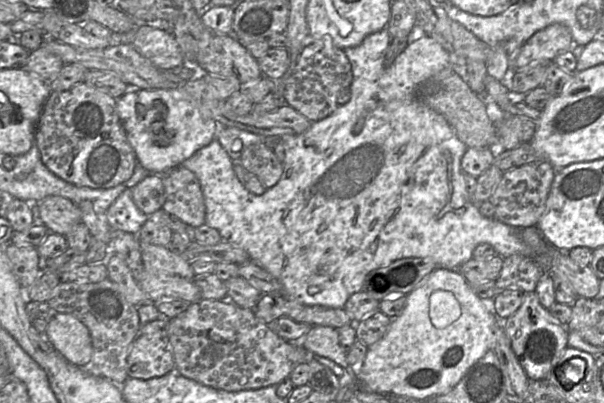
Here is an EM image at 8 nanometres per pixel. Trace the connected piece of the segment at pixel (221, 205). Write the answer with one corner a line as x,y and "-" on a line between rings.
387,29
368,35
360,45
344,49
344,54
351,63
353,80
349,87
351,98
349,102
340,105
328,117
312,122
310,127
297,135
282,135
280,142
285,145
286,157
283,162
283,173
279,182
266,190
262,195
255,195
248,191
239,181
234,171
234,162
238,162
243,152
251,145
264,142
266,136
255,134
238,128
220,127
216,139
185,160
181,166
192,171
200,181
206,205
205,224
215,228
223,241
238,246
249,253
251,261
259,263
274,275
283,286
283,293
295,301
305,305
320,305
331,308
344,308
349,297
363,291
366,276
376,269
386,267
401,258
431,258
439,268
458,270
471,258
474,249
482,243
491,244
497,254
506,258
519,254
533,259
543,270
544,274
551,274
551,257
549,254
537,254
526,245
519,234
521,228
507,225
496,218
487,218
479,212
479,205
469,199
465,188
461,160
468,147
458,138
456,132
447,120
436,111
423,105
415,96
415,88
422,82
451,67
450,53
434,38
425,35
408,44
390,67
384,67
383,61
386,50
391,42

